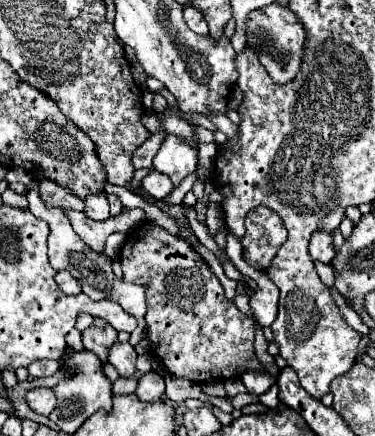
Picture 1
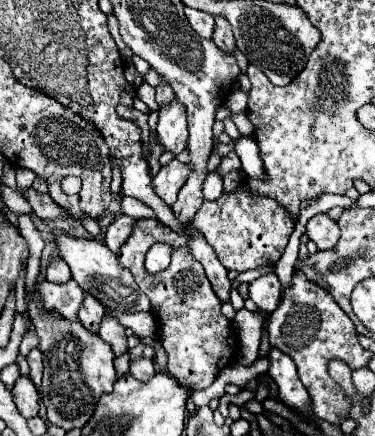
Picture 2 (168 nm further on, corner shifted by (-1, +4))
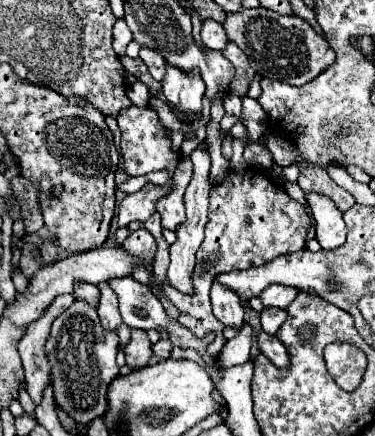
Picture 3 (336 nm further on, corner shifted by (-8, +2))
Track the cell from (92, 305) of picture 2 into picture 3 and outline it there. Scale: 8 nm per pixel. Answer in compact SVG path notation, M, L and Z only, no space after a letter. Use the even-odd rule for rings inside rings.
M80 282L76 284L76 290L74 290L74 296L88 302L90 306L98 308L100 306L100 290L94 286L94 284L86 284L86 282Z

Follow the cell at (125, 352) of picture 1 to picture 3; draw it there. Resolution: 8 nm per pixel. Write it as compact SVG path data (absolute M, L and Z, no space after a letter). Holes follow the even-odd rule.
M106 282L98 284L98 288L100 288L100 292L102 292L100 308L98 308L98 316L100 316L102 328L104 328L104 330L112 330L112 332L116 332L116 330L122 326L122 318L120 318L120 312L118 312L116 294L114 294L112 290L108 290Z

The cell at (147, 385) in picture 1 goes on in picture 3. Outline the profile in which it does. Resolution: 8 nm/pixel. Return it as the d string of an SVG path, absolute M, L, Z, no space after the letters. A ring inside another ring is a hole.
M132 330L132 340L128 346L124 346L126 352L126 364L132 370L140 370L144 366L148 366L150 358L152 358L152 350L150 350L150 340L146 336L144 330Z

